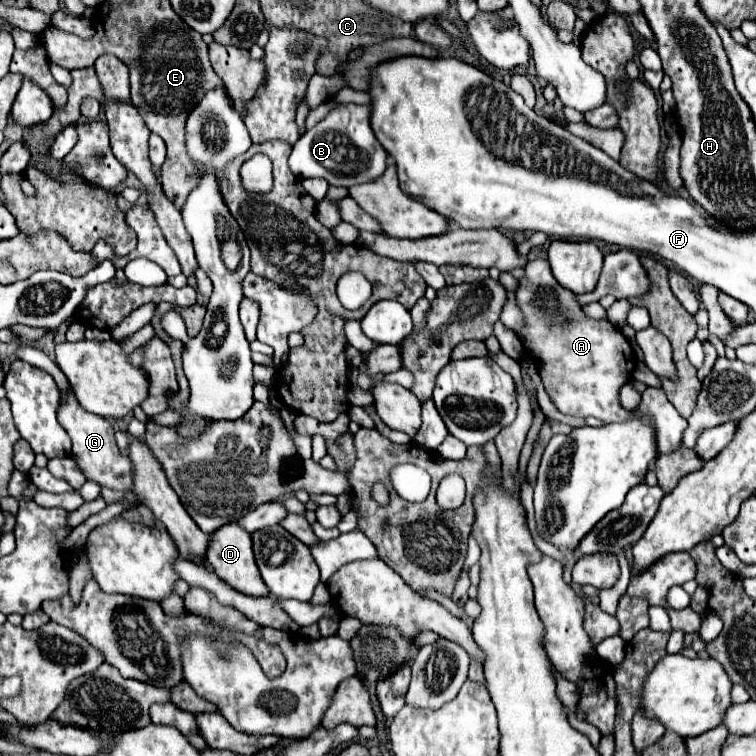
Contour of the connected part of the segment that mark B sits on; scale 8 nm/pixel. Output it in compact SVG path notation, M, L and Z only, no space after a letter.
M337 105L323 121L313 129L305 131L301 139L293 145L289 157L289 167L299 179L321 177L329 185L353 187L367 181L375 181L387 169L387 151L375 139L369 125L371 109L367 105Z

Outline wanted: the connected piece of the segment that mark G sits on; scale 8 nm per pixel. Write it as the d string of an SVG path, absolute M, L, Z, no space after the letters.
M69 393L69 401L61 403L57 417L73 441L73 459L77 461L79 469L89 481L95 481L101 487L113 491L133 489L133 463L127 455L121 455L115 443L115 431L107 419L81 409L81 405L77 405L77 399L71 393Z

